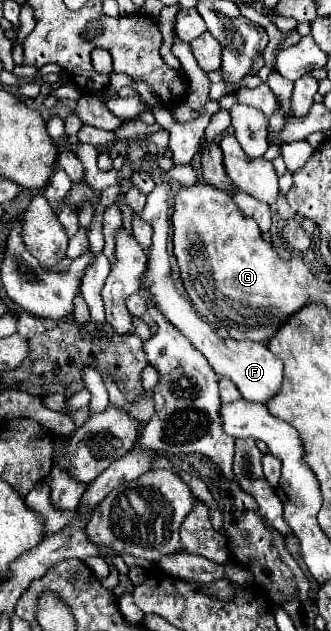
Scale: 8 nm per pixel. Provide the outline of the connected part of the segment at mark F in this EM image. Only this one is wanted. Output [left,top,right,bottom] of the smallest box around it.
[140,182,282,404]

